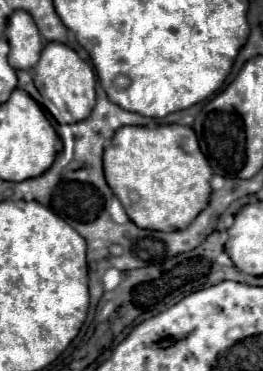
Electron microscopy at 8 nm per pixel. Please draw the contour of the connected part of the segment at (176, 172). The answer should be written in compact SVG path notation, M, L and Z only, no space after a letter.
M176 123L118 129L104 151L104 173L128 217L142 229L186 229L208 205L212 193L212 169L198 147L194 129Z

